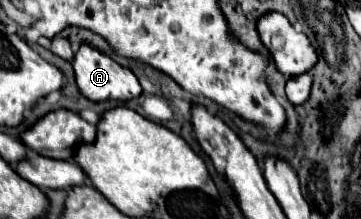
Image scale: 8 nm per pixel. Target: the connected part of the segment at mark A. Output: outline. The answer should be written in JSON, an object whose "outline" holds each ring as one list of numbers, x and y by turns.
{"outline":[[82,44,80,50,76,52,74,56,74,72,76,72,76,84,80,88,80,92,94,100,94,102,100,102,100,100,120,100,120,102,128,102,136,96,142,94,142,86,138,82,138,78,132,74,132,70,120,66,118,62,114,62,110,56,106,56,104,52,96,50,94,46,88,46,88,44]]}

